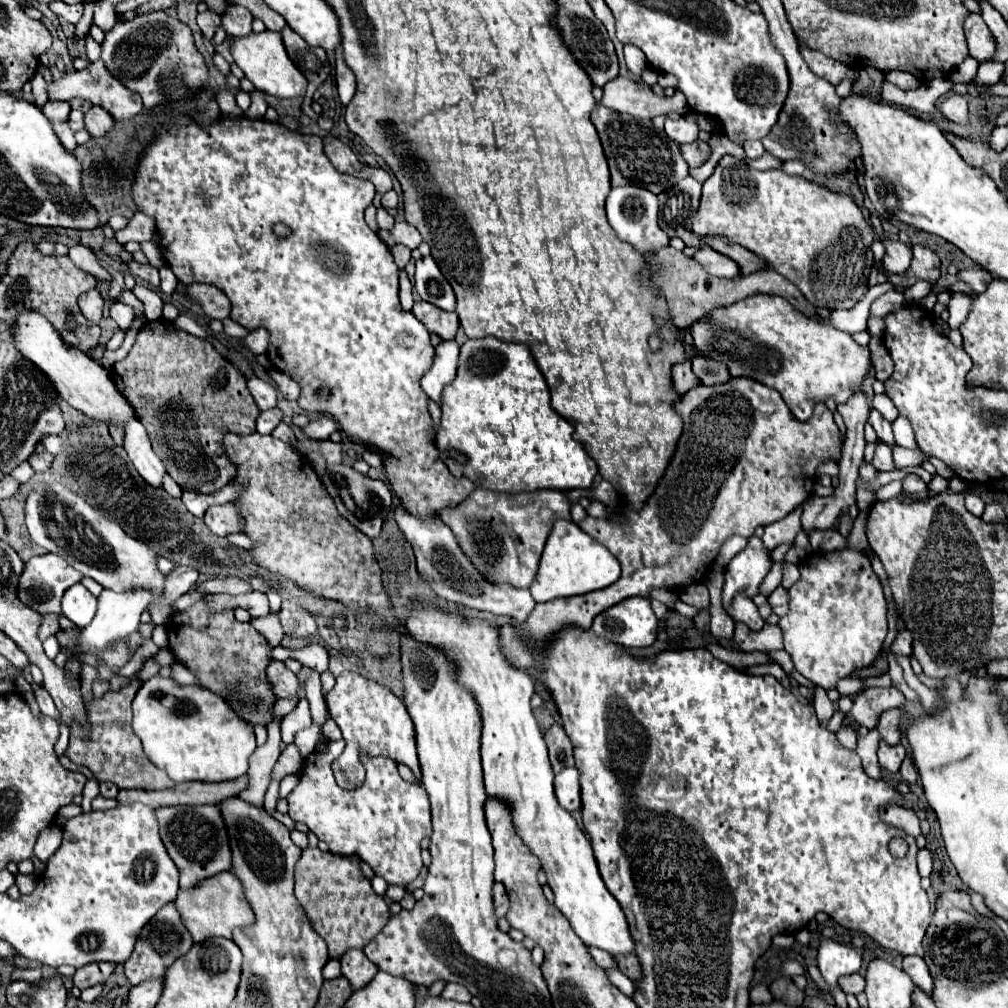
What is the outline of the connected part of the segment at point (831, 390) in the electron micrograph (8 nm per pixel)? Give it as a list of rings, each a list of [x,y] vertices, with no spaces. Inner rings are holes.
[[[758,293],[728,307],[714,309],[696,321],[690,333],[694,337],[694,345],[704,353],[704,357],[726,363],[732,377],[750,377],[776,389],[798,421],[808,421],[818,401],[824,403],[826,399],[834,399],[836,403],[844,403],[862,385],[870,365],[870,351],[854,343],[848,333],[808,319],[778,295]]]

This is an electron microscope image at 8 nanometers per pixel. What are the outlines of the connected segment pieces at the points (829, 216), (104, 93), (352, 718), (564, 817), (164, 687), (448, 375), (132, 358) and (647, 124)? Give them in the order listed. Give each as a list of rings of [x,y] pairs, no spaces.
[[[724,155],[712,177],[704,183],[700,209],[692,219],[692,233],[698,237],[724,235],[732,243],[744,245],[758,257],[766,259],[774,271],[792,281],[814,307],[830,311],[850,309],[864,297],[868,289],[866,283],[874,263],[870,249],[874,241],[872,225],[864,219],[860,207],[852,201],[850,195],[812,183],[802,175],[788,175],[782,169],[758,171],[746,165],[746,161]]]
[[[94,61],[90,63],[86,69],[82,71],[74,71],[74,73],[68,73],[64,75],[62,79],[58,81],[50,81],[46,83],[46,93],[48,93],[48,99],[52,101],[70,101],[72,97],[82,97],[86,101],[90,101],[92,105],[98,105],[102,109],[106,109],[116,121],[134,121],[136,117],[140,117],[144,113],[144,107],[142,107],[142,99],[138,97],[138,93],[126,89],[120,81],[116,81],[108,69],[104,67],[102,61]]]
[[[344,671],[336,677],[336,685],[324,695],[330,717],[342,729],[342,739],[346,741],[344,753],[336,761],[336,783],[344,789],[358,789],[364,781],[362,755],[370,757],[390,757],[396,763],[408,765],[420,779],[420,765],[416,757],[414,725],[402,703],[388,687],[362,677],[354,671]]]
[[[414,603],[414,607],[416,607],[416,611],[406,621],[406,629],[410,631],[410,635],[414,633],[414,637],[418,641],[436,643],[442,649],[446,649],[448,657],[456,663],[458,683],[466,685],[466,689],[470,689],[474,693],[474,697],[478,697],[476,701],[478,701],[480,715],[482,715],[482,767],[484,767],[486,793],[490,797],[498,797],[498,799],[504,799],[510,803],[512,819],[514,819],[514,825],[516,825],[520,837],[526,841],[530,851],[542,861],[542,869],[548,875],[548,885],[552,887],[554,897],[556,897],[554,905],[566,915],[574,933],[588,947],[598,947],[614,957],[634,953],[634,939],[630,933],[630,925],[626,921],[626,915],[622,913],[622,907],[612,897],[612,893],[606,889],[606,885],[598,873],[598,865],[592,855],[590,841],[580,831],[574,817],[566,809],[562,809],[556,801],[554,773],[552,773],[552,767],[548,761],[546,743],[542,739],[542,733],[538,729],[538,723],[536,723],[536,719],[532,715],[532,707],[530,707],[530,697],[534,695],[534,681],[526,673],[514,669],[504,659],[502,651],[498,649],[498,629],[496,627],[490,627],[488,623],[482,625],[482,621],[476,621],[476,619],[464,621],[454,613],[442,613],[442,611],[434,609],[432,605],[426,607],[422,603]]]
[[[152,677],[138,689],[132,703],[132,729],[144,745],[144,753],[176,783],[220,783],[242,777],[256,749],[254,729],[242,721],[222,697],[200,685],[178,685],[172,679]]]
[[[454,339],[452,341],[440,341],[440,345],[436,347],[432,367],[420,379],[420,385],[426,391],[426,395],[432,401],[436,401],[438,405],[442,401],[444,385],[454,381],[454,377],[456,377],[458,355],[460,355],[460,345]]]
[[[158,319],[142,325],[138,339],[126,359],[114,363],[112,381],[122,391],[122,395],[134,405],[140,423],[146,427],[156,455],[168,467],[168,473],[186,489],[196,489],[202,493],[216,493],[224,485],[232,483],[236,477],[236,465],[226,457],[222,449],[222,437],[226,433],[254,433],[254,421],[260,415],[252,393],[246,387],[246,377],[224,357],[220,357],[214,347],[186,331],[178,331],[172,321]]]
[[[596,107],[592,111],[592,121],[598,129],[598,135],[610,165],[612,187],[638,185],[638,187],[650,189],[654,195],[660,195],[662,191],[672,189],[672,185],[688,177],[688,165],[682,157],[680,145],[672,141],[664,131],[656,129],[652,121],[616,113],[606,107]]]

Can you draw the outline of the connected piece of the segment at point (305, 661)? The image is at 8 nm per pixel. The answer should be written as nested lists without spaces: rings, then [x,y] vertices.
[[[310,643],[302,649],[286,649],[282,646],[274,647],[272,650],[272,659],[286,660],[295,659],[300,661],[306,667],[312,667],[316,671],[326,671],[328,669],[328,649],[320,643]]]

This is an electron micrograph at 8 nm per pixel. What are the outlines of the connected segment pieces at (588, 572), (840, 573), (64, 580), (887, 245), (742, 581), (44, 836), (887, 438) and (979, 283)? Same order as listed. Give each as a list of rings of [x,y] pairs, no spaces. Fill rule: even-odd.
[[[558,519],[550,531],[548,543],[540,559],[540,569],[536,573],[534,583],[530,585],[530,593],[536,603],[546,603],[560,597],[574,597],[604,589],[618,581],[618,577],[620,563],[602,543],[586,535],[574,521]]]
[[[856,549],[812,553],[800,565],[800,579],[788,589],[790,611],[778,623],[784,635],[784,649],[796,661],[796,671],[810,679],[814,685],[830,689],[838,679],[850,675],[852,669],[862,669],[873,664],[888,635],[888,603],[882,585],[872,571],[870,559]]]
[[[54,553],[32,557],[18,583],[18,597],[38,613],[58,613],[60,599],[70,585],[82,581],[72,565]]]
[[[882,239],[882,245],[886,249],[884,255],[884,267],[890,273],[904,273],[910,267],[910,259],[912,259],[912,251],[906,243],[902,241],[892,241],[892,239]]]
[[[752,535],[744,551],[740,551],[726,567],[726,583],[722,589],[722,605],[728,609],[732,599],[738,593],[746,593],[746,597],[754,597],[758,593],[760,583],[770,571],[770,551],[764,549],[762,539]]]
[[[58,825],[48,827],[40,833],[40,837],[36,841],[36,847],[34,847],[34,855],[40,861],[46,861],[48,857],[52,857],[58,851],[60,843],[62,843],[62,829]]]
[[[872,409],[868,421],[872,423],[872,427],[874,427],[874,431],[876,431],[876,435],[878,435],[880,441],[884,441],[884,443],[888,443],[888,445],[892,445],[892,447],[896,445],[894,439],[892,439],[892,427],[890,427],[890,421],[886,421],[886,419],[882,417],[882,413],[878,413],[876,409]]]
[[[970,267],[970,269],[962,269],[958,273],[958,279],[968,283],[974,293],[982,293],[982,291],[986,291],[988,283],[992,281],[992,275],[980,267]]]

